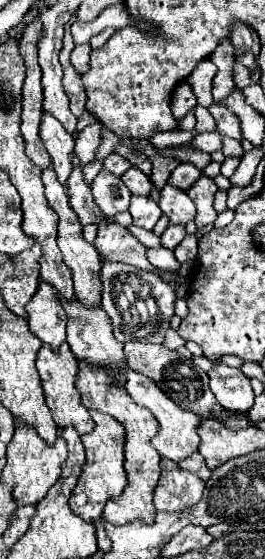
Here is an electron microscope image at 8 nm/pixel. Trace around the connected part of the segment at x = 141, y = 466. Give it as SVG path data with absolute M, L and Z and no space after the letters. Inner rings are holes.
M78 362L80 366L80 374L76 378L76 388L80 392L80 400L88 410L98 410L102 414L110 414L112 418L116 418L124 430L126 430L126 446L124 446L124 454L126 454L126 474L128 474L128 486L124 488L122 496L116 500L110 500L106 504L104 510L104 520L110 522L112 526L120 526L122 522L134 522L134 520L144 520L146 524L154 522L154 488L156 482L160 478L160 454L150 446L152 436L158 432L158 424L154 422L154 416L150 414L150 410L142 410L140 406L134 406L132 398L126 394L126 390L118 390L116 386L110 386L110 374L106 374L104 370L86 366L86 362Z

